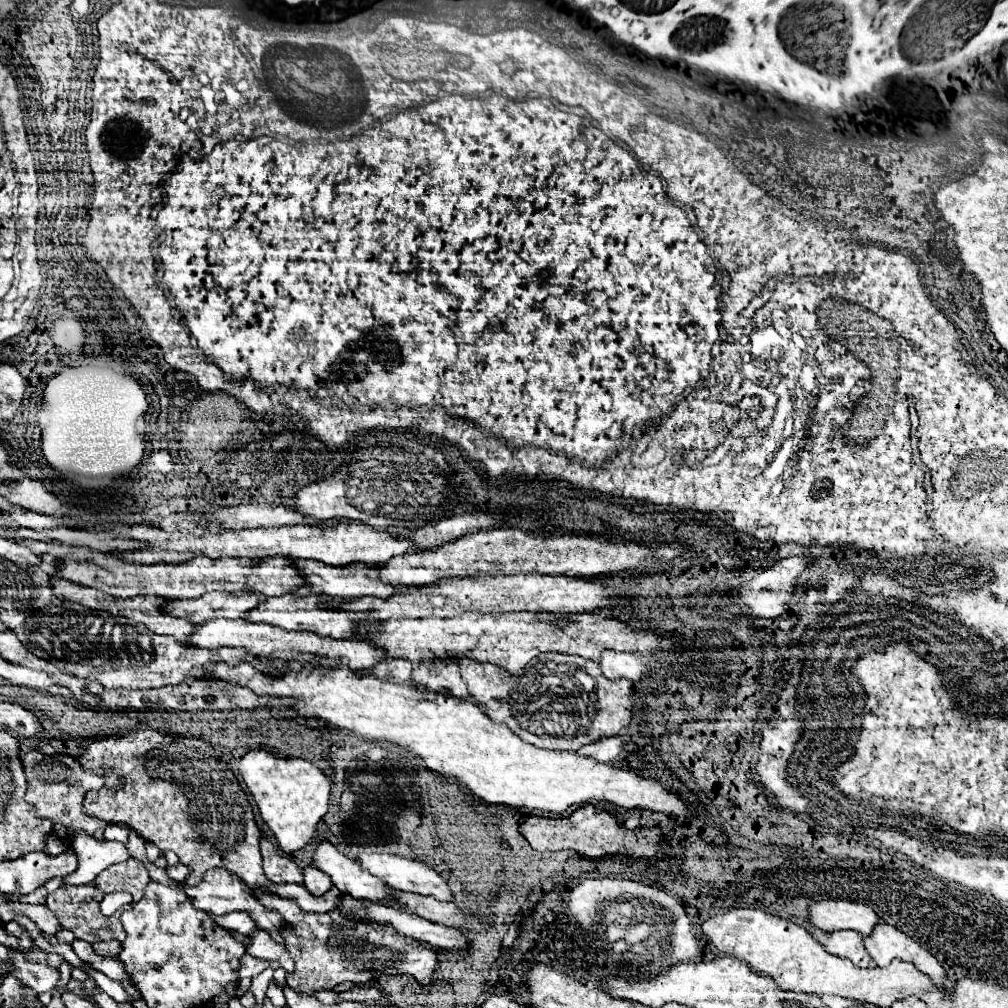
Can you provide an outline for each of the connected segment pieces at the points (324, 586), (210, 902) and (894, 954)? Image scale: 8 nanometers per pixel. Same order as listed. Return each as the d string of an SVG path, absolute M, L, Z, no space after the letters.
M295 560L301 574L309 582L309 586L319 586L323 594L341 596L341 598L359 598L359 596L375 596L375 598L391 598L395 592L403 592L409 586L391 584L379 580L379 570L371 566L327 566L315 560Z
M225 868L207 870L197 886L183 884L183 890L185 890L187 898L191 900L191 904L193 904L197 910L205 910L205 912L213 912L213 914L247 912L247 914L253 918L253 922L255 922L255 926L257 926L259 930L265 930L265 932L269 932L273 938L279 938L279 926L283 926L283 922L279 922L279 916L273 914L271 910L267 910L267 908L251 894L251 890L247 890L247 886L245 886L239 878L233 878L231 874L227 874Z
M879 920L873 932L869 936L863 936L863 944L867 954L877 966L887 966L891 958L899 958L899 960L911 962L919 970L925 970L925 974L933 978L935 986L945 988L947 974L943 966L923 946L919 946L915 940L911 940L895 926L889 926L887 922Z

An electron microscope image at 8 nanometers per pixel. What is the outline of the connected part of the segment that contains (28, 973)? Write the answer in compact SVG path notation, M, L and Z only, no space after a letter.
M13 954L15 958L15 972L13 976L33 988L37 994L53 990L59 982L59 970L45 966L45 964L33 964L29 960L23 960L21 954Z

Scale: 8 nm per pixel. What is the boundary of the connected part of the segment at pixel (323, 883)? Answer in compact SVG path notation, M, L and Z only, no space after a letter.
M309 866L309 868L303 870L303 876L305 876L305 888L307 888L313 896L323 896L323 894L329 892L331 886L333 886L331 878L329 878L327 874L323 874L319 868Z

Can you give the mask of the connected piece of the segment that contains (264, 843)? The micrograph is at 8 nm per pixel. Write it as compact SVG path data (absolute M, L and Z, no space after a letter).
M261 838L261 856L265 876L273 884L285 884L285 882L303 884L303 876L301 872L297 872L297 864L285 858L283 854L277 854L277 846L267 838Z

